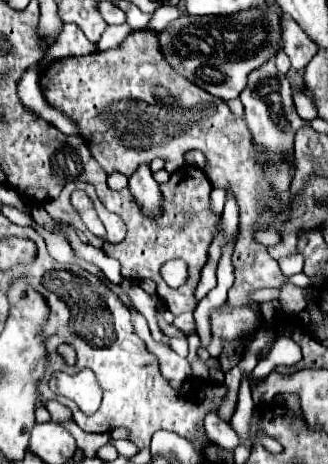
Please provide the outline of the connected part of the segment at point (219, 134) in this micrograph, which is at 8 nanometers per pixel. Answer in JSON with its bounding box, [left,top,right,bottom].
[40,30,306,316]

